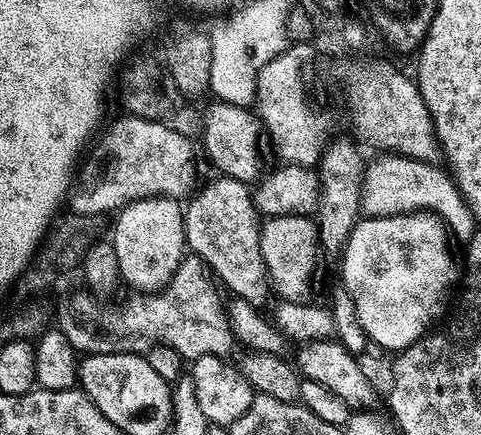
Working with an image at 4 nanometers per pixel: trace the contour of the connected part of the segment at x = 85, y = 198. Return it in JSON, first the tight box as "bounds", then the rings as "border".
{"bounds":[70,114,196,218],"border":[[[130,114],[120,117],[120,120],[115,120],[108,126],[107,133],[103,136],[103,144],[107,147],[107,161],[91,192],[70,193],[70,211],[76,212],[78,216],[96,218],[102,212],[115,214],[126,204],[149,196],[183,198],[196,187],[192,137],[182,136],[167,122],[146,120]]]}

